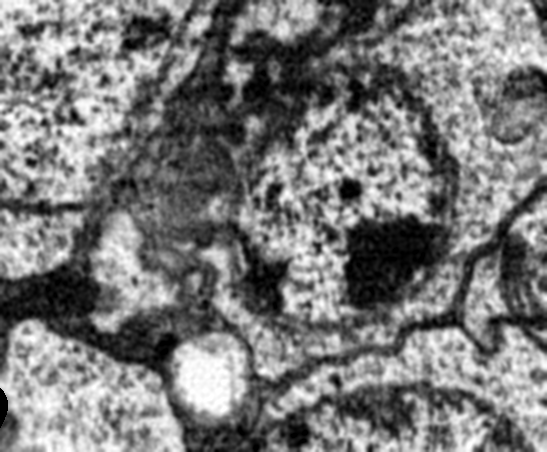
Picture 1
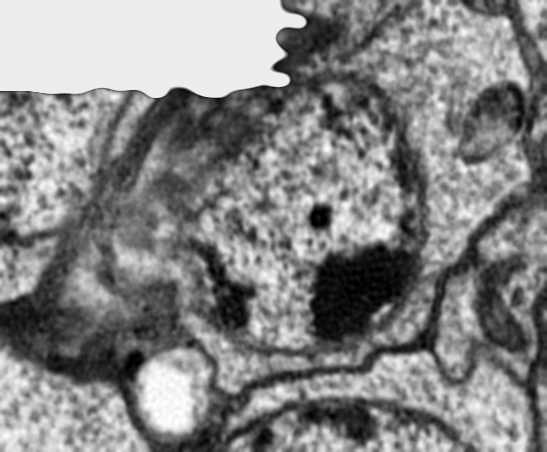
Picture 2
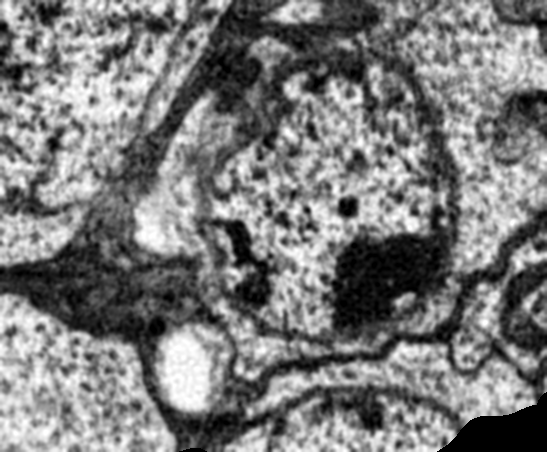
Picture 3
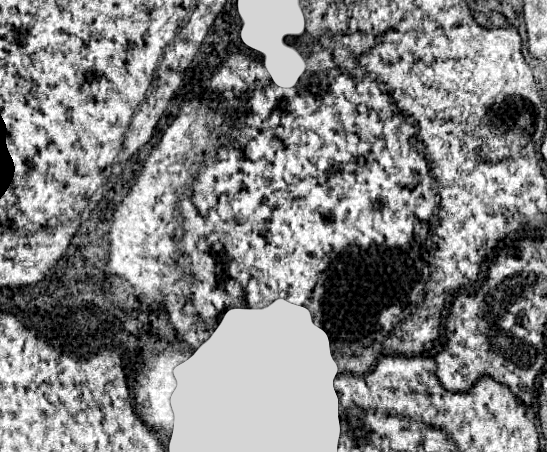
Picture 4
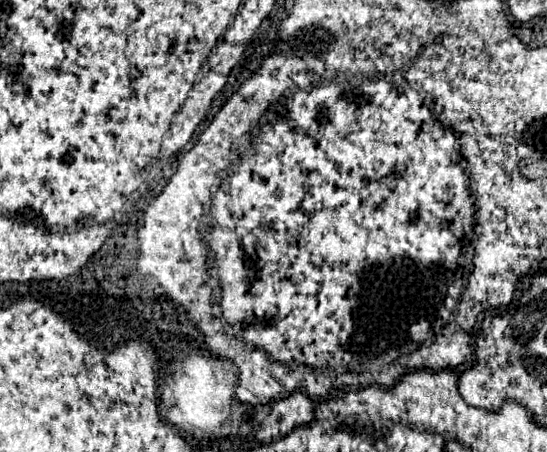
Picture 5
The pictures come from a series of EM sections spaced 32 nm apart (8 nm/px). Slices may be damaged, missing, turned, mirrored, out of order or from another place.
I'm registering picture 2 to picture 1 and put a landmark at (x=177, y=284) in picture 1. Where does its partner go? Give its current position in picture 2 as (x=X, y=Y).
(x=144, y=300)

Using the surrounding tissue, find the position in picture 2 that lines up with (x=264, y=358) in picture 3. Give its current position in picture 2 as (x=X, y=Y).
(x=244, y=373)

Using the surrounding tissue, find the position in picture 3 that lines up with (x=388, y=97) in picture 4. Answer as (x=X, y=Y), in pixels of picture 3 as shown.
(x=415, y=84)

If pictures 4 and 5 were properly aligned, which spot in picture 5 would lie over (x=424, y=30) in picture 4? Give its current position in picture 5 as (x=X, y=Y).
(x=468, y=46)

